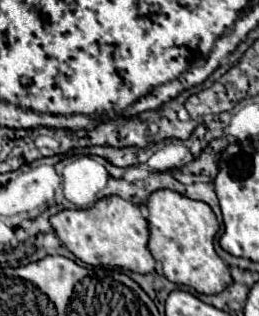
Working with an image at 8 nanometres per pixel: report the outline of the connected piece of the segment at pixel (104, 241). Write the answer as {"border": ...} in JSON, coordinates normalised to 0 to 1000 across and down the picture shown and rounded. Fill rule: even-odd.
{"border":[[[456,617],[402,623],[371,636],[347,661],[247,661],[216,674],[193,699],[239,775],[332,839],[471,845],[548,870],[602,851],[602,826],[571,794],[571,699],[548,687],[533,649]]]}

